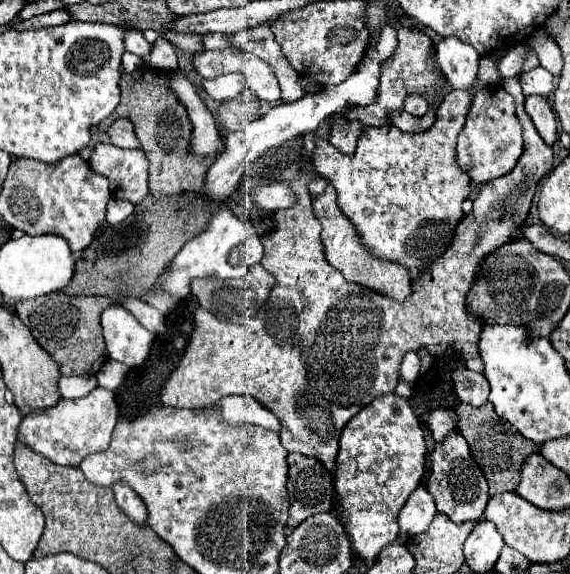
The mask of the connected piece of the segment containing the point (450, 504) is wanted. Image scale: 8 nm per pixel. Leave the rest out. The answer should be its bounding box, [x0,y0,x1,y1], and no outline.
[427,431,489,525]

